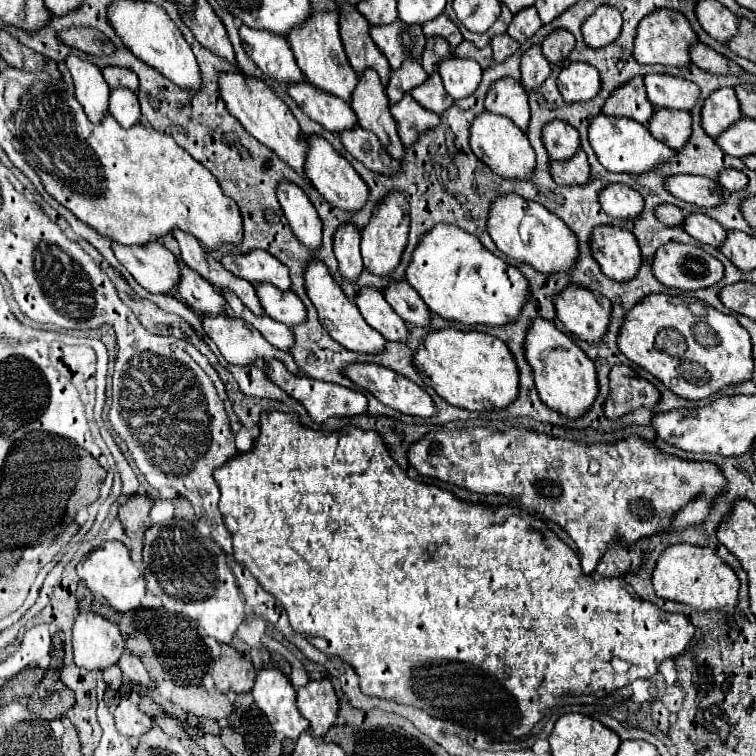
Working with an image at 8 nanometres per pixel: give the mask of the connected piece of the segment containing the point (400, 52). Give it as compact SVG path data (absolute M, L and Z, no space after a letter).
M394 20L386 26L372 26L370 36L378 50L388 58L390 68L396 70L406 58L420 60L426 46L426 36L420 24L404 24Z

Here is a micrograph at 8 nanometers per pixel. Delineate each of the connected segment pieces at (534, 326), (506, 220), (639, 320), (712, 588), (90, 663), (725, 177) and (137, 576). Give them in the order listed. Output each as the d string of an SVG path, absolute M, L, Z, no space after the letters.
M542 318L532 320L532 324L526 330L524 356L532 368L538 396L548 408L570 418L578 418L590 408L598 394L594 362L582 352L582 348L572 338L562 334L552 322Z
M502 194L496 196L494 202L488 208L488 234L502 250L506 256L530 264L542 274L552 274L552 272L564 272L576 264L578 256L578 240L574 234L570 234L570 228L566 224L550 214L542 204L524 200L518 194Z
M648 294L632 306L618 332L618 350L686 400L702 400L724 386L748 380L754 368L748 330L734 316L722 314L702 300L674 300L670 294Z
M674 544L660 554L656 568L652 572L652 584L660 598L684 602L694 606L700 612L708 610L724 610L728 618L734 612L734 606L738 602L738 588L740 580L736 572L720 558L712 548L700 548L692 544Z
M82 612L76 618L72 644L76 666L86 670L106 670L124 652L124 638L118 626L94 612Z
M724 168L720 174L718 174L718 182L730 190L730 192L736 192L736 190L742 190L746 184L748 184L748 178L744 172L738 172L734 168Z
M104 542L98 550L94 550L84 562L80 562L76 566L78 576L82 578L82 582L94 592L100 594L108 600L108 604L112 608L116 608L118 612L130 612L136 610L146 594L146 580L144 574L140 572L140 568L132 562L130 558L130 550L122 544L122 542Z

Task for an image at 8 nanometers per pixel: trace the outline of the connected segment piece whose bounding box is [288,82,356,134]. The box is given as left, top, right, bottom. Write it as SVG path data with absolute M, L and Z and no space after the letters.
M310 82L288 84L288 94L312 120L334 134L342 134L344 130L356 126L356 118L348 102L310 86Z

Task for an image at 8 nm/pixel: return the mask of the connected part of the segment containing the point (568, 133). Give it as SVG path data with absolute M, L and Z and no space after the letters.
M552 120L542 128L542 142L550 160L570 158L578 148L578 132L564 120Z

